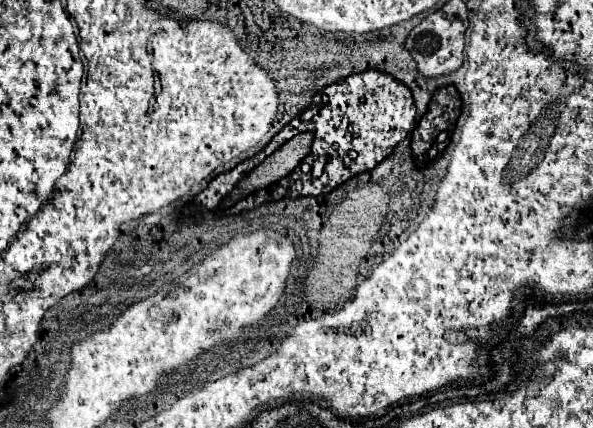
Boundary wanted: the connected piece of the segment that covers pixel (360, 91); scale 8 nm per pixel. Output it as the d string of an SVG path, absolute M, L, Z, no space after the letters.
M367 70L361 74L353 74L351 78L347 78L343 84L335 86L333 90L353 90L353 94L357 96L345 96L345 110L337 110L337 114L347 114L351 116L351 108L353 106L353 118L351 120L351 134L359 134L353 142L351 142L351 150L355 150L355 170L353 174L361 174L365 170L373 170L381 160L385 160L393 148L405 140L409 136L409 132L415 128L415 106L413 106L413 98L411 98L411 90L407 86L403 86L401 82L397 82L393 76L383 74L379 70Z

